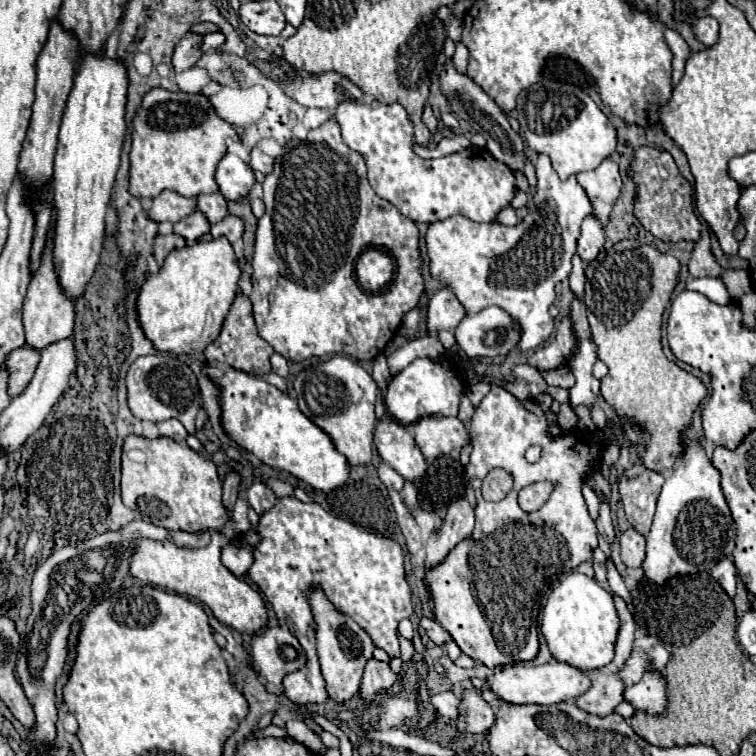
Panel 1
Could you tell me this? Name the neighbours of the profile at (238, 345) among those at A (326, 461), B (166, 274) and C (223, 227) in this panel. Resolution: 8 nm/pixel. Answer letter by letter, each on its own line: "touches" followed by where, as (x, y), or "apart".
A: touches (233, 368)
B: touches (223, 322)
C: apart

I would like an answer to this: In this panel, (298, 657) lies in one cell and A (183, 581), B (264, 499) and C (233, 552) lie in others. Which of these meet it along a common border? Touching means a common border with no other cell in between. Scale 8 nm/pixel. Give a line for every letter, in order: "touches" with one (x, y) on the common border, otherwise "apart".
A: touches (259, 631)
B: apart
C: apart

